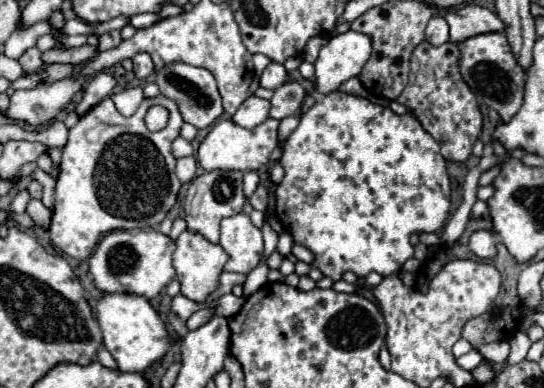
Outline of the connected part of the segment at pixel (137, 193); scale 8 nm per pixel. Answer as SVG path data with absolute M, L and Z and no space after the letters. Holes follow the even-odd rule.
M156 96L152 100L144 98L140 108L130 118L124 118L116 110L110 98L104 98L86 116L82 116L78 124L70 128L68 142L62 150L60 174L56 178L56 206L52 210L52 224L48 230L52 244L62 252L66 252L68 256L76 260L84 260L94 252L98 240L112 230L156 228L176 204L176 196L182 186L182 182L176 178L174 172L176 158L170 152L170 146L174 138L178 138L182 124L184 120L178 112L178 106L166 96ZM154 104L160 104L170 110L170 122L166 124L166 134L150 134L144 124L144 116L148 108Z

